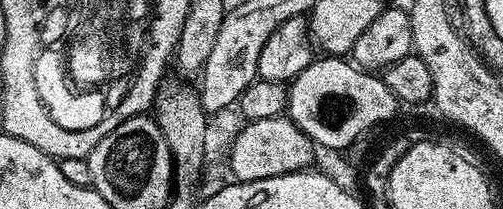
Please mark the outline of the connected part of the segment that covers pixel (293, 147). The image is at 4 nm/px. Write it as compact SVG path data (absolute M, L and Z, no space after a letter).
M285 114L267 119L251 119L230 147L230 171L239 183L251 183L268 177L280 177L311 166L316 144Z

